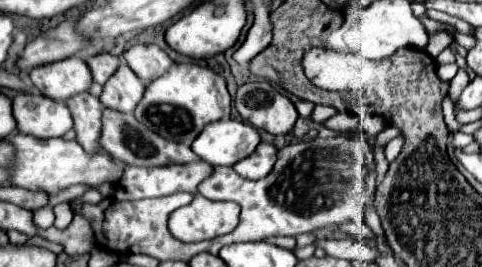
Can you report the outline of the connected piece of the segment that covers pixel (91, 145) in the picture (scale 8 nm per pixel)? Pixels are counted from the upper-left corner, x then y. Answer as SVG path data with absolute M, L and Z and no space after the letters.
M91 93L73 95L67 101L71 115L75 119L75 133L77 141L87 153L99 153L99 135L101 135L101 117L103 117L103 103L93 97Z

